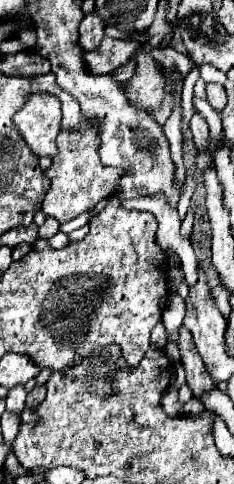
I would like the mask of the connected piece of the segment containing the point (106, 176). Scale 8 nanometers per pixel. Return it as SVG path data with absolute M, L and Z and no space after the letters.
M81 118L81 126L77 132L61 132L57 136L59 154L53 158L53 164L47 170L51 188L43 200L45 216L53 216L59 220L59 224L65 224L71 218L79 216L81 212L93 208L105 196L111 196L117 192L117 182L123 170L103 166L97 156L97 146L99 146L97 132L93 126L89 126L85 118Z

